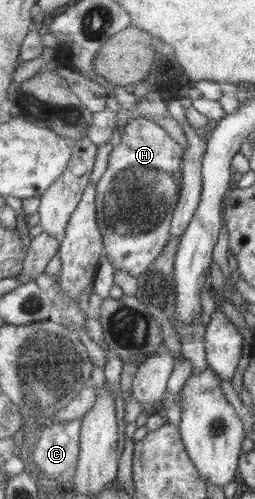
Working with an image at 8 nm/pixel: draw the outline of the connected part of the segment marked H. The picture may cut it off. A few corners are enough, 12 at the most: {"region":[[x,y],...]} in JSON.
{"region":[[138,116],[96,182],[116,270],[137,279],[171,237],[184,149]]}

